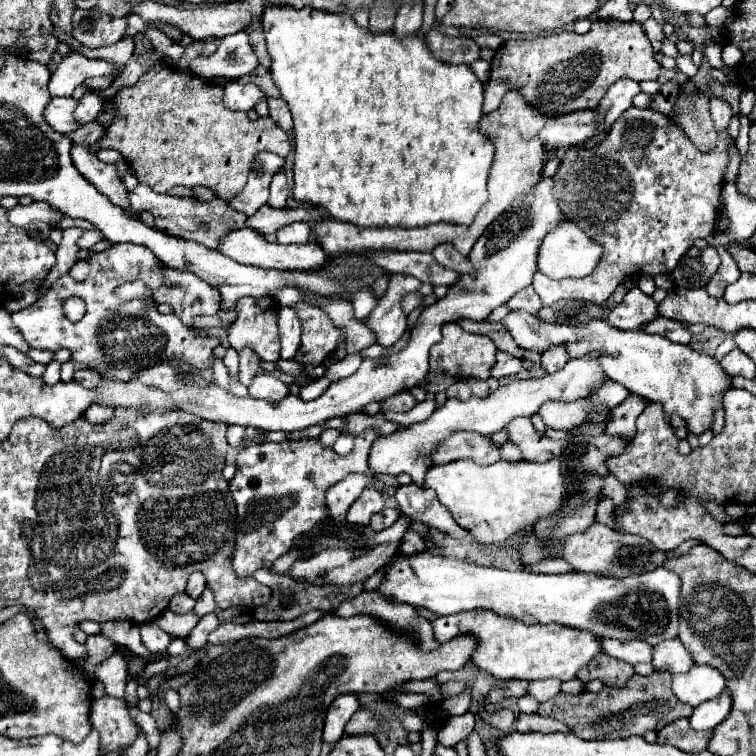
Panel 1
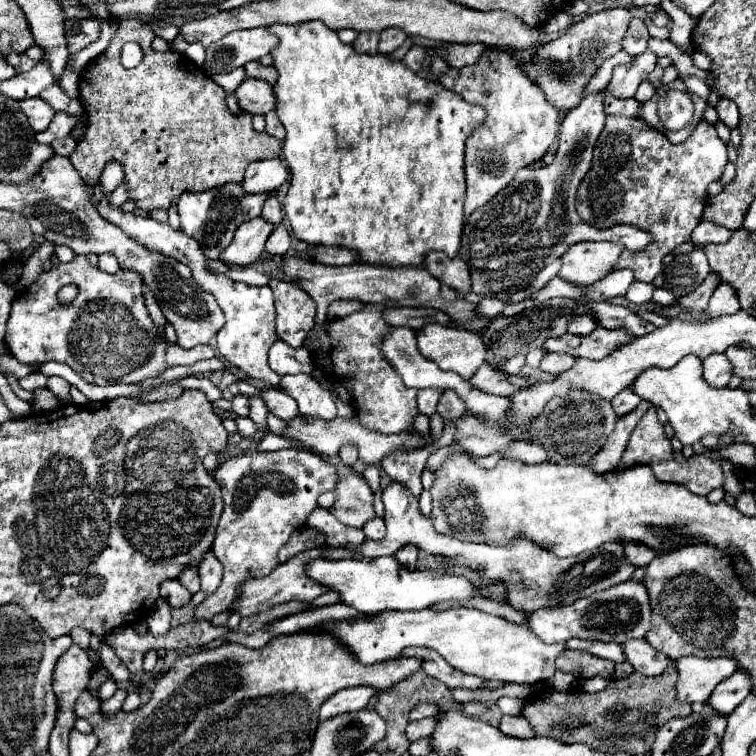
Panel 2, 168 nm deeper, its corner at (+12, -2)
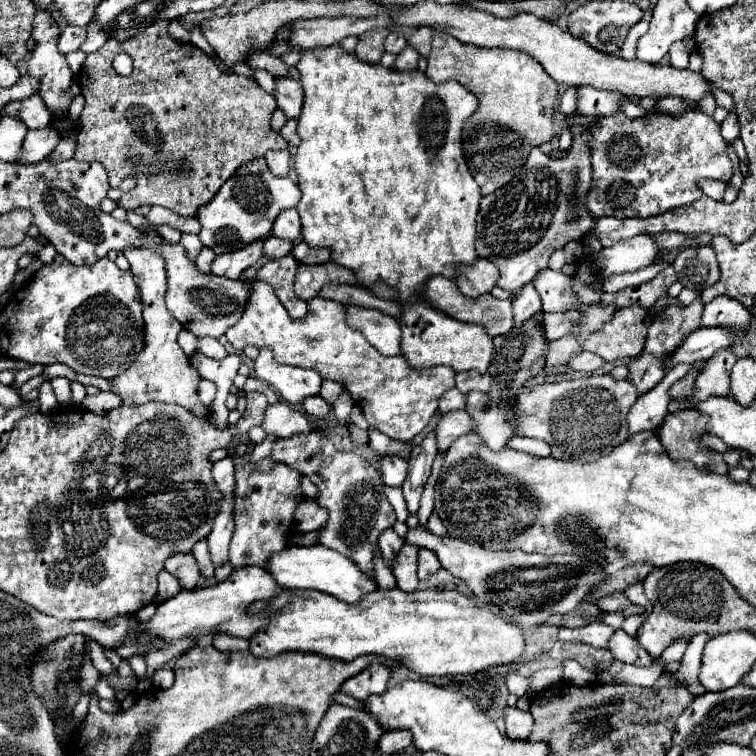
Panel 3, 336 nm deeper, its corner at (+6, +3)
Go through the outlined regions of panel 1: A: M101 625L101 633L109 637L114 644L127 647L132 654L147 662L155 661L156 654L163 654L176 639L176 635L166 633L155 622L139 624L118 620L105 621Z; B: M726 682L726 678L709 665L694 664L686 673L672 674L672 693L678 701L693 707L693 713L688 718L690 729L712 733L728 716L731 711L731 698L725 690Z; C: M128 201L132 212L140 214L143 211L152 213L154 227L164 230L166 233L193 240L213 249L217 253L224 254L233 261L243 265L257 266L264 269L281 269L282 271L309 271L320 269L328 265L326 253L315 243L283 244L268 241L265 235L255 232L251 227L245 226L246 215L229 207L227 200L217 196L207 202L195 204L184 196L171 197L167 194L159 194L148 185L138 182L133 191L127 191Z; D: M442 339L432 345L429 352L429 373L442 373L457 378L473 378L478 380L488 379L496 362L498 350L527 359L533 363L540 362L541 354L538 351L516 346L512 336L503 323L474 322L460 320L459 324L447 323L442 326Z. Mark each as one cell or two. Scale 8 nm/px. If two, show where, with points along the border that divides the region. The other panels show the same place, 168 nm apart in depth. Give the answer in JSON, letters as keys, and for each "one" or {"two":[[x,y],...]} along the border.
{"A":{"two":[[139,624],[138,631],[142,644],[155,655]]},"B":{"two":[[724,690],[708,699],[693,708]]},"C":{"two":[[244,226],[231,228],[225,232],[213,248]]},"D":{"two":[[459,323],[469,332],[485,334],[499,349]]}}

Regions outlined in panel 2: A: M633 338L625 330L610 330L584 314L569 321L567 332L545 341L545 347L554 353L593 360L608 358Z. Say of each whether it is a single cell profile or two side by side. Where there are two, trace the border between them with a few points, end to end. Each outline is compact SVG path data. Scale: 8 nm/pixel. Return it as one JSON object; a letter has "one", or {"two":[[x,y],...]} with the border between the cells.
{"A":{"two":[[598,326],[584,335],[567,332]]}}

